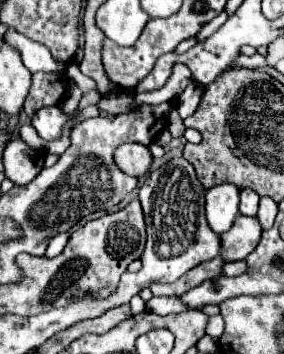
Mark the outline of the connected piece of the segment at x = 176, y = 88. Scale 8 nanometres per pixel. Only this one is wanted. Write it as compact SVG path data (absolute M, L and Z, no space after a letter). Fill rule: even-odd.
M174 64L168 82L166 82L162 88L152 90L152 92L140 92L140 94L134 96L134 102L136 102L138 106L142 106L142 104L162 104L162 102L168 102L168 100L180 96L182 90L184 90L190 82L192 82L190 70L188 70L184 64Z

